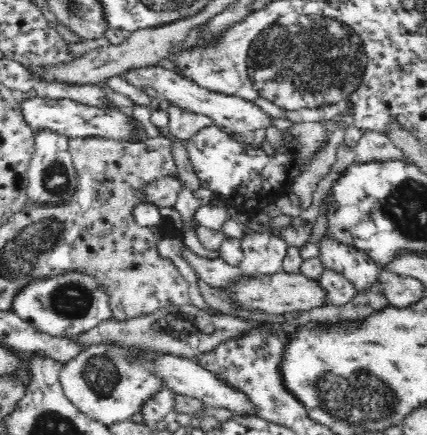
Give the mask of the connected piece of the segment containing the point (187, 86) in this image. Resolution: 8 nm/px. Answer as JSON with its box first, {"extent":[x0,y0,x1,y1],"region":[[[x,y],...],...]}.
{"extent":[122,65,276,134],"region":[[[162,65],[132,70],[122,76],[138,88],[152,87],[160,93],[161,98],[167,99],[171,105],[180,107],[184,111],[192,112],[193,114],[208,116],[216,126],[226,127],[240,134],[258,131],[258,129],[267,130],[274,127],[274,118],[276,117],[270,115],[263,107],[256,105],[253,101],[242,99],[242,97],[237,95],[224,95],[224,93],[216,93],[209,89],[204,89],[180,76],[174,70]]]}

